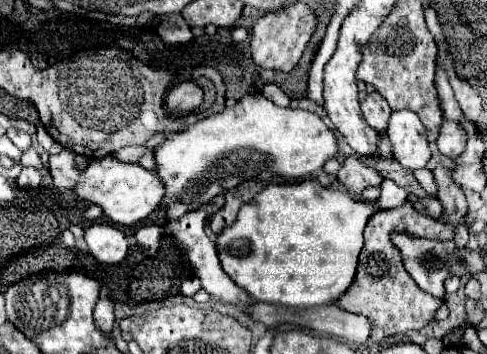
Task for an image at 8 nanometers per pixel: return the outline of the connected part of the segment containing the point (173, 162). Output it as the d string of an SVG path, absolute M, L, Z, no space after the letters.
M261 94L245 96L233 108L225 108L223 112L211 114L199 120L197 124L185 128L183 132L171 134L161 146L155 148L155 162L159 166L157 176L165 182L165 196L169 204L167 220L175 220L187 210L195 210L203 202L211 202L217 194L235 188L243 180L251 180L261 172L271 172L283 178L307 176L323 168L323 164L335 158L337 152L339 152L339 144L335 132L327 128L317 114L307 110L275 106L271 100L267 100Z

